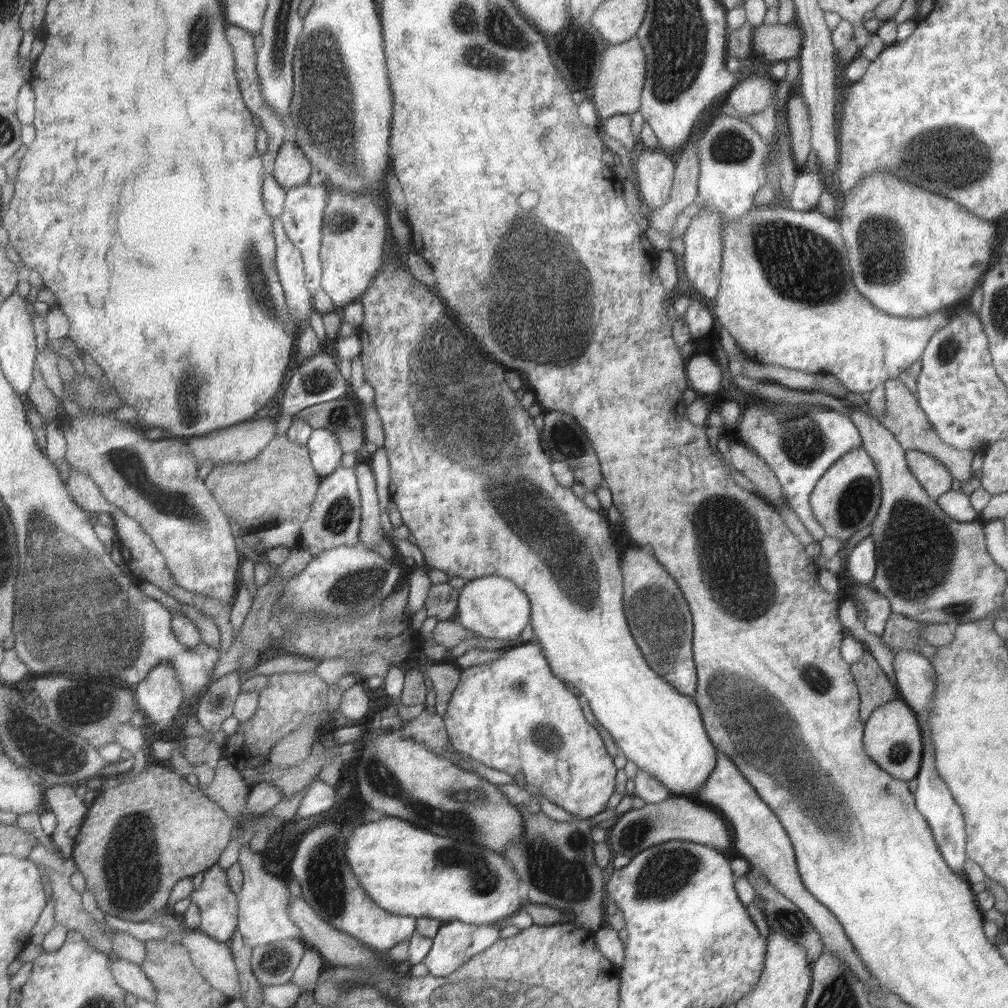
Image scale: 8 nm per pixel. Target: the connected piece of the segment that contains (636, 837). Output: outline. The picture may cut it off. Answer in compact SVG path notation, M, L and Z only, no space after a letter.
M670 796L662 802L646 803L639 809L630 809L620 815L617 823L609 829L607 844L613 852L616 868L628 865L636 854L670 840L684 840L714 847L721 853L734 854L734 835L728 821L718 811L694 802L687 796Z

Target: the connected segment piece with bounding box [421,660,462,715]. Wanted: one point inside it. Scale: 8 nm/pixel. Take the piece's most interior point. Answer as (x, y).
(446, 678)

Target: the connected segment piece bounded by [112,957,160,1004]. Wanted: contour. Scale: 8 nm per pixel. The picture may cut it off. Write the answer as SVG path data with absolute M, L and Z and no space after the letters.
M113 957L113 972L115 978L128 990L141 999L148 999L160 1004L160 992L143 970L143 966L129 962L120 957Z

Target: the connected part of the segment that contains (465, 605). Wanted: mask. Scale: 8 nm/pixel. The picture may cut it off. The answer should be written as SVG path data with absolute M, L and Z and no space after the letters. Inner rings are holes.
M490 575L469 581L460 594L458 618L464 626L476 631L482 638L510 640L518 638L530 624L533 606L530 595L510 578Z

